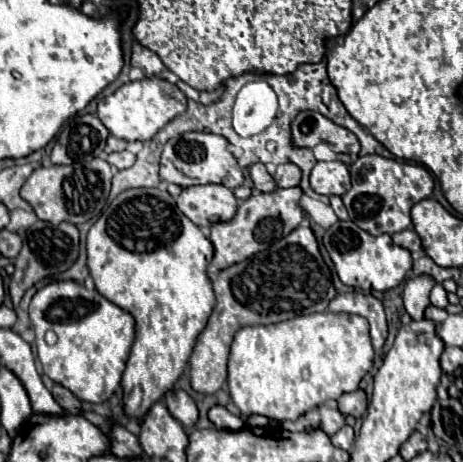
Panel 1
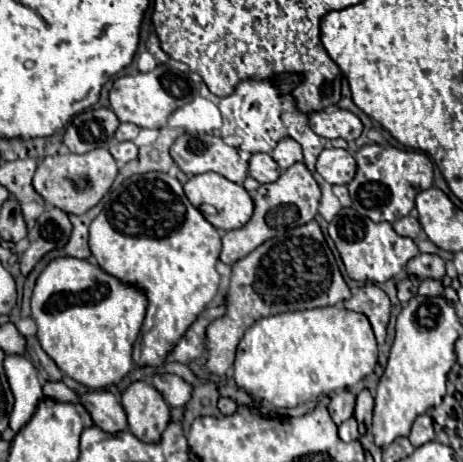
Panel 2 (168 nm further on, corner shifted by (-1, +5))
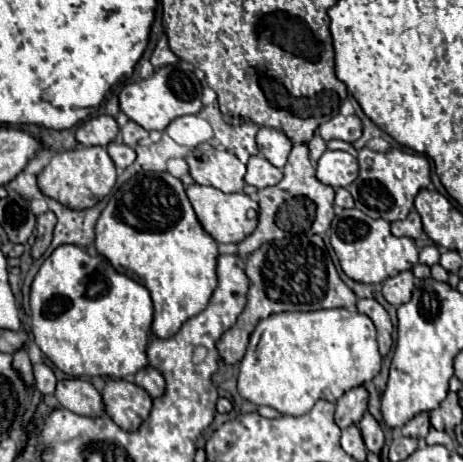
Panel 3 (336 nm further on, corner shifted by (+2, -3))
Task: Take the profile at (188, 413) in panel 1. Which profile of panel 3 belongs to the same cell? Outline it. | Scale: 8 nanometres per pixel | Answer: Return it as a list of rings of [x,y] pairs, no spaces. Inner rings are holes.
[[[147,366],[135,374],[135,384],[145,388],[153,398],[163,396],[163,392],[165,392],[165,378],[151,366]]]

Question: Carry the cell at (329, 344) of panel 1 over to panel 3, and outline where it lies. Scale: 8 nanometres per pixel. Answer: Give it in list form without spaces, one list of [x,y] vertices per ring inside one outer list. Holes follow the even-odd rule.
[[[345,308],[315,312],[281,312],[257,324],[247,352],[239,362],[237,390],[257,404],[271,406],[287,416],[309,412],[317,400],[337,402],[343,392],[363,386],[381,370],[375,326],[359,312]]]

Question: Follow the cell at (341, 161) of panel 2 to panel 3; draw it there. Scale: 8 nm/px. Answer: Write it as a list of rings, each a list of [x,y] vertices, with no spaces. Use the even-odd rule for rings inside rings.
[[[325,150],[317,162],[317,178],[331,188],[345,188],[357,178],[357,160],[347,152]]]

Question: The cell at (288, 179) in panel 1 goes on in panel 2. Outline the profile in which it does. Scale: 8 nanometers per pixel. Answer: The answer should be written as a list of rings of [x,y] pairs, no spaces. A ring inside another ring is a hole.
[[[284,138],[284,140],[280,140],[278,144],[276,144],[276,148],[272,150],[272,154],[270,154],[276,162],[278,162],[278,166],[282,168],[282,170],[286,170],[286,168],[290,168],[294,162],[300,162],[302,160],[302,148],[300,148],[300,144],[296,142],[296,140],[292,140],[292,138]]]

